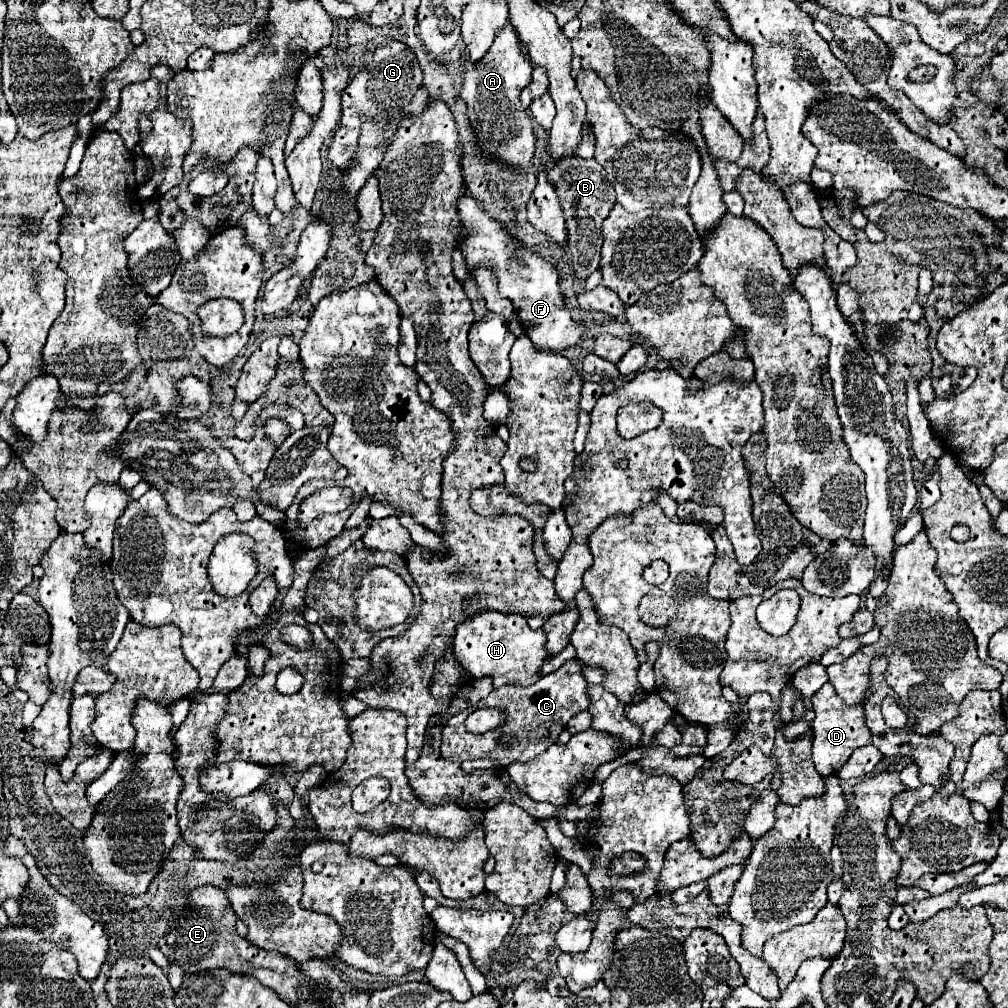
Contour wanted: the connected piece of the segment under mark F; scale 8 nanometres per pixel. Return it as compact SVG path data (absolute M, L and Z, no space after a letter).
M462 197L458 201L458 213L462 225L468 229L468 237L462 241L460 249L462 255L466 257L470 271L476 265L494 269L494 273L498 275L498 289L504 297L512 301L516 315L520 317L530 341L538 349L562 351L584 339L586 327L572 321L570 313L564 307L556 269L550 263L546 263L538 253L520 247L520 243L512 239L512 235L502 227L502 223L490 219L486 211L472 197Z

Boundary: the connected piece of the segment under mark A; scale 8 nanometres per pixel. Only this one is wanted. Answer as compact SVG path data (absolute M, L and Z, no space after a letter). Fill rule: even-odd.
M506 23L500 35L494 39L490 51L470 71L464 73L464 87L460 97L468 105L468 117L478 137L482 151L490 157L506 161L518 171L526 171L534 155L532 117L520 103L522 89L532 81L532 63L520 51L520 39L512 23Z

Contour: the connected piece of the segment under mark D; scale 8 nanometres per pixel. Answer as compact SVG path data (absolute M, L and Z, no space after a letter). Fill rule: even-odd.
M826 683L820 691L814 693L812 705L816 711L816 719L812 723L812 761L820 775L832 775L838 773L842 763L848 761L854 749L870 745L872 733L866 727L866 715L864 707L848 707L834 689L830 689L830 683Z

